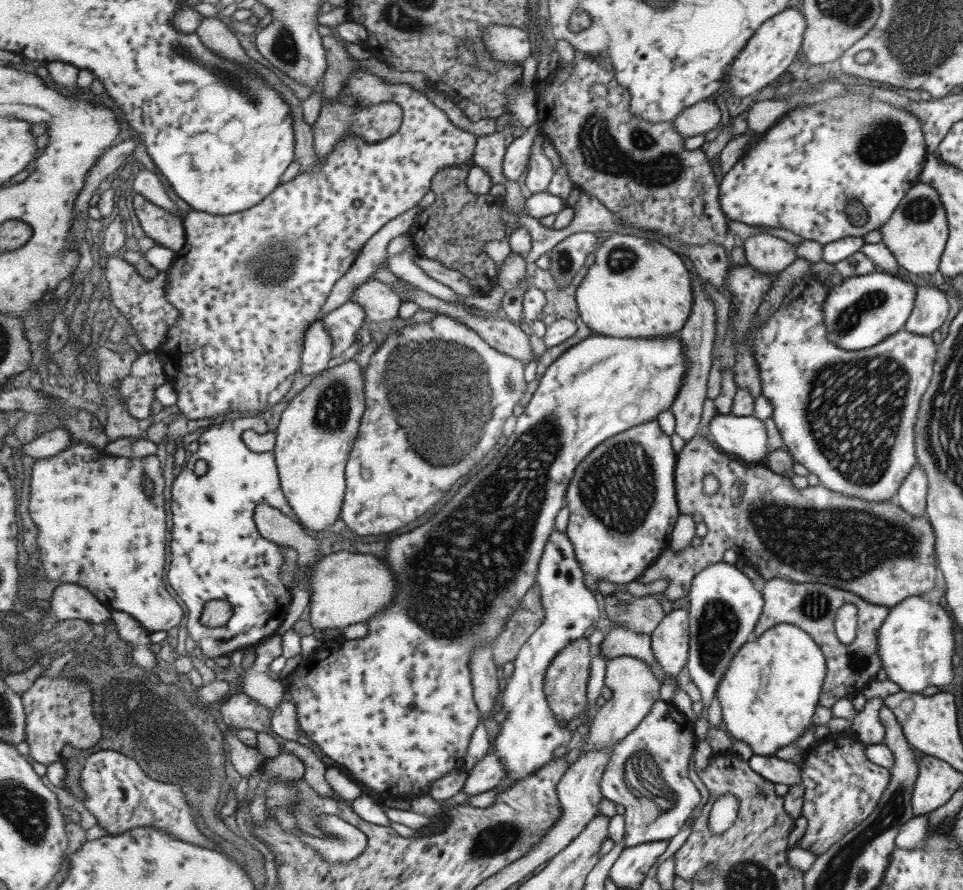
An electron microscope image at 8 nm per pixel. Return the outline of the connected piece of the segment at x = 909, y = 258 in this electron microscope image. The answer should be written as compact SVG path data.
M922 182L915 183L899 201L891 217L879 228L880 244L895 258L896 265L913 275L936 273L947 241L946 214L938 194Z

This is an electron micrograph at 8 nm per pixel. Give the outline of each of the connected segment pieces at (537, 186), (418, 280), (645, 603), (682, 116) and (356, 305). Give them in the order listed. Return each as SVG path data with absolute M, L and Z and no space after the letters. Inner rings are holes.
M540 134L534 142L530 166L526 172L526 186L531 193L545 192L548 189L554 170L551 161L543 154L543 142L547 142L547 136Z
M401 253L391 257L389 259L389 267L391 267L390 269L393 274L396 274L399 278L403 278L407 283L411 283L419 287L419 289L424 289L429 294L437 296L442 300L457 303L465 307L465 304L457 299L458 294L450 287L435 280L435 278L431 278L415 263L415 259L411 257L411 253Z
M612 595L604 596L603 600L609 620L641 635L649 636L664 616L657 595L635 597L631 603L621 603Z
M699 101L672 118L672 128L685 139L690 136L706 135L709 130L719 129L719 109L709 101Z
M347 302L337 310L327 313L321 320L321 329L333 337L333 358L337 362L355 340L366 319L366 310L359 302Z

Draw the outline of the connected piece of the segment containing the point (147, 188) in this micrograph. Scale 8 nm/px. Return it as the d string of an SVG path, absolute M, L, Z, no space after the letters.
M143 168L134 179L132 186L136 195L144 196L149 202L156 203L157 206L176 214L177 217L185 217L185 211L181 211L179 206L169 198L161 178L155 172Z

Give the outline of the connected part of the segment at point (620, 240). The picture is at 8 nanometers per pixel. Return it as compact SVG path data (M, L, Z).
M611 235L594 250L593 265L575 288L575 303L582 321L592 332L615 338L653 338L676 334L691 310L690 274L684 261L668 248L637 236Z

